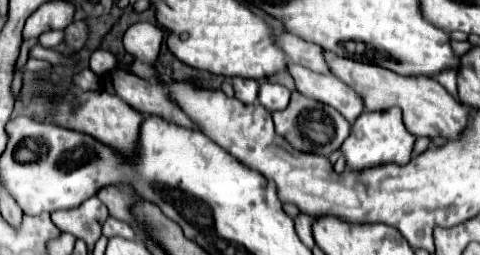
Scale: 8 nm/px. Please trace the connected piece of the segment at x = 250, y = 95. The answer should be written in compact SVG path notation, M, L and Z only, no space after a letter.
M236 77L232 83L234 83L236 97L238 97L242 103L254 103L254 101L256 101L256 97L258 97L258 87L260 87L258 81Z

